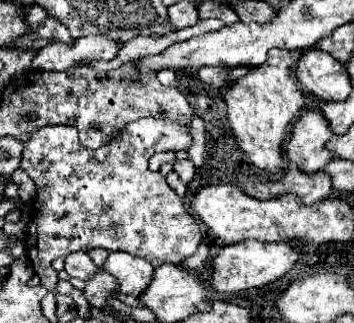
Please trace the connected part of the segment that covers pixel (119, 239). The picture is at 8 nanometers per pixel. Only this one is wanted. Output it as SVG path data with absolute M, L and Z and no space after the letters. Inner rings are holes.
M152 117L126 125L126 129L122 129L114 141L100 149L86 149L78 139L78 129L68 125L38 129L30 141L22 143L24 149L20 161L20 169L24 169L36 185L36 199L26 231L26 251L36 273L50 271L56 281L56 271L52 269L52 261L56 257L68 257L74 251L90 251L96 247L104 247L108 251L126 251L150 261L154 267L164 263L182 263L194 255L202 243L202 233L196 219L184 207L184 201L170 189L166 179L148 169L148 159L154 153L180 151L186 149L184 145L192 145L190 127Z

